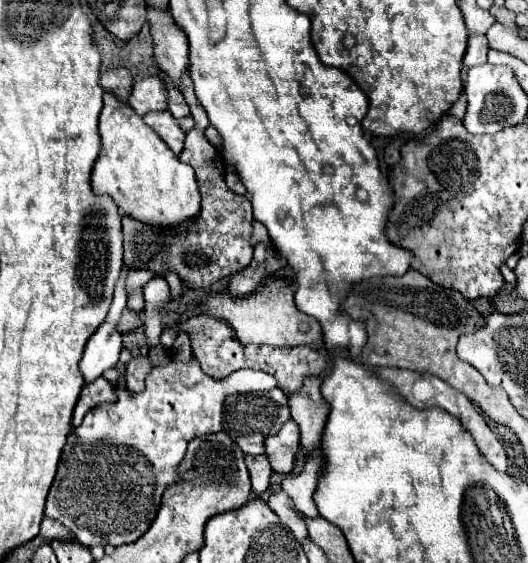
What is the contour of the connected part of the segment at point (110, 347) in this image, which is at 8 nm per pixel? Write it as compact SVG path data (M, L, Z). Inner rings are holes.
M123 266L119 282L115 286L115 296L113 304L109 308L107 320L97 328L97 332L89 338L85 346L85 354L79 362L79 370L85 378L85 382L97 380L107 368L113 368L119 362L119 352L121 352L121 332L115 330L117 320L121 312L127 306L127 292L125 292L125 278L127 278L127 266Z

